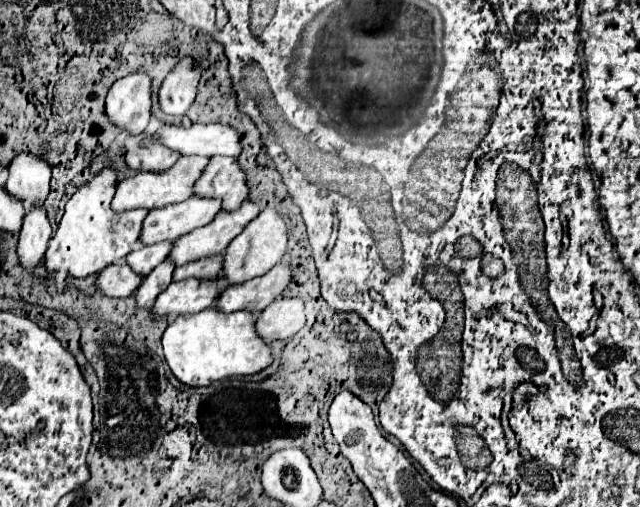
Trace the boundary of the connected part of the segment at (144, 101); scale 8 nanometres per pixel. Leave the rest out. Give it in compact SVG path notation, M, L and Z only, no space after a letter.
M133 73L119 79L107 95L105 113L109 121L129 135L139 135L149 123L151 109L151 79L143 73Z

